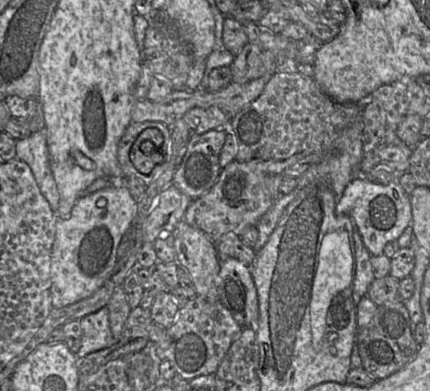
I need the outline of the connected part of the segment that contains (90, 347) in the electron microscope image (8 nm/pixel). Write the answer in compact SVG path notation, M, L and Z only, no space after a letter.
M106 306L82 317L79 321L82 338L81 346L76 353L78 361L92 352L110 347L115 342L110 330L109 313Z

